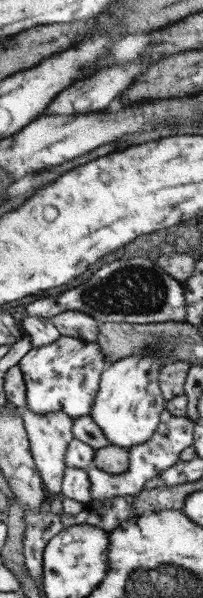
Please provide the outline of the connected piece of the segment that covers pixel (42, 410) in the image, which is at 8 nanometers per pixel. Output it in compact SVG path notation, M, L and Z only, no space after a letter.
M61 335L57 340L40 346L31 347L23 357L17 362L17 366L22 374L25 385L25 408L37 414L47 414L52 412L62 412L69 415L69 418L77 418L87 415L91 408L94 394L98 389L98 382L101 371L108 366L107 360L99 350L95 342L85 342L70 336Z

